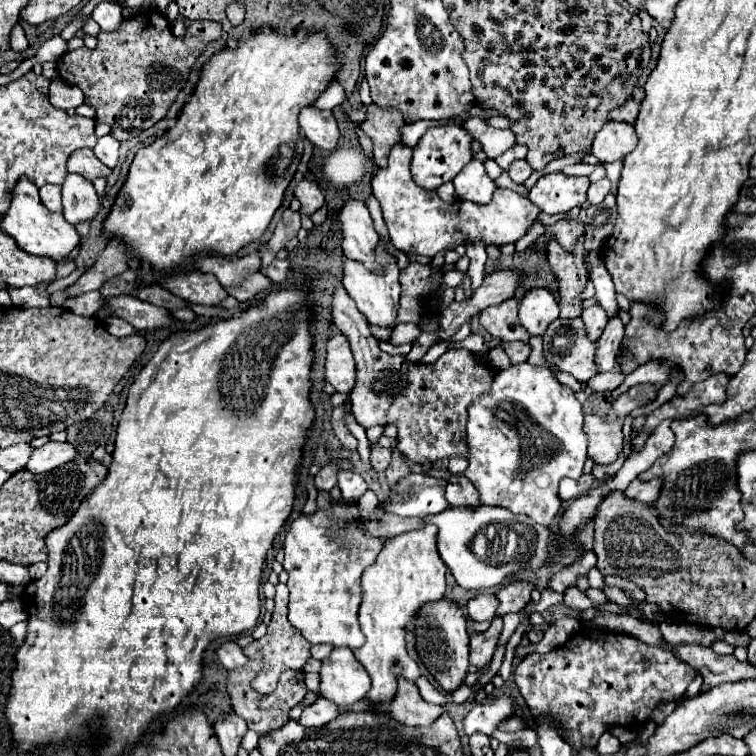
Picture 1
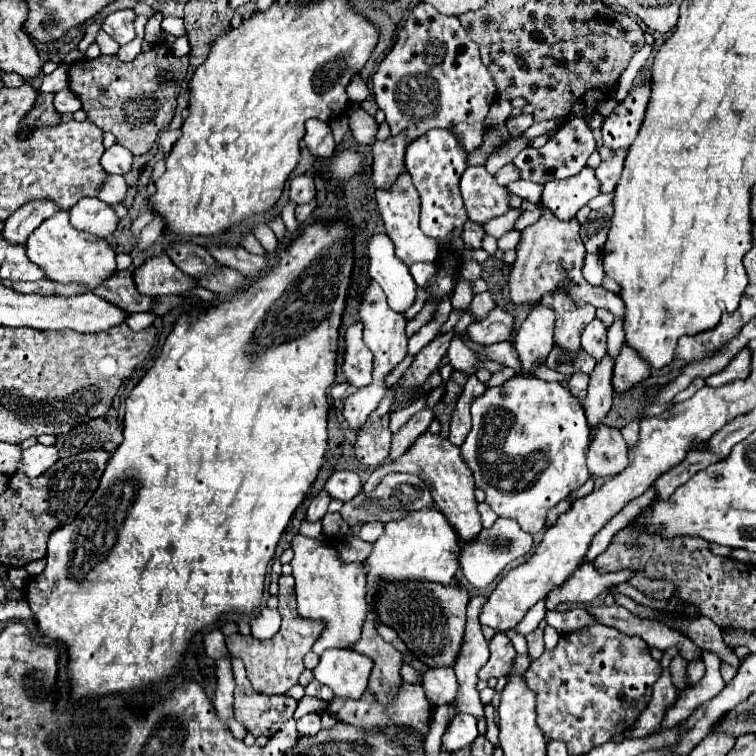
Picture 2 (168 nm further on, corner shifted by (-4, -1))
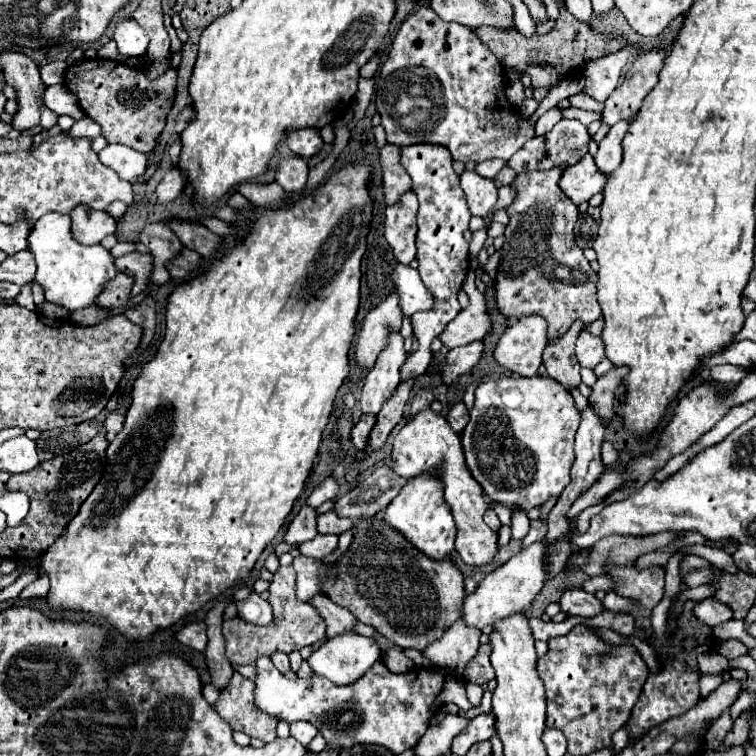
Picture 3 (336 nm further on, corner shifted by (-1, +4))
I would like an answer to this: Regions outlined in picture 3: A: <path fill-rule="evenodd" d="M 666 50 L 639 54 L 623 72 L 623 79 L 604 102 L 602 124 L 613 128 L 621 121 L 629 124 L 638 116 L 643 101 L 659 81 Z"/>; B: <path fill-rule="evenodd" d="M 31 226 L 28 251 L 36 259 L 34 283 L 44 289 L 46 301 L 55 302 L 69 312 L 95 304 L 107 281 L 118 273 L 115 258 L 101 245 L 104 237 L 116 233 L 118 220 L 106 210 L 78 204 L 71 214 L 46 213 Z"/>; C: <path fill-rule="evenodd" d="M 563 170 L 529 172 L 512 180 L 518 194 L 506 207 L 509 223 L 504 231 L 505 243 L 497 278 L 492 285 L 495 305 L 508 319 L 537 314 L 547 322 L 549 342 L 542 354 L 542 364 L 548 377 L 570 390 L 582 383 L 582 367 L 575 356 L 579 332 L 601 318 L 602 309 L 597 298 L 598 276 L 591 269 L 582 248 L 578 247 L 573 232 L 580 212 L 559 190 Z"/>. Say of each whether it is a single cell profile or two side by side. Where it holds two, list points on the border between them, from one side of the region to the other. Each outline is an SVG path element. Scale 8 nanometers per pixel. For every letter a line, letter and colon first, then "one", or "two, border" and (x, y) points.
A: one
B: two, border (70, 214), (70, 233), (84, 244), (100, 244)
C: two, border (585, 326), (580, 319), (576, 319), (562, 334), (549, 340)

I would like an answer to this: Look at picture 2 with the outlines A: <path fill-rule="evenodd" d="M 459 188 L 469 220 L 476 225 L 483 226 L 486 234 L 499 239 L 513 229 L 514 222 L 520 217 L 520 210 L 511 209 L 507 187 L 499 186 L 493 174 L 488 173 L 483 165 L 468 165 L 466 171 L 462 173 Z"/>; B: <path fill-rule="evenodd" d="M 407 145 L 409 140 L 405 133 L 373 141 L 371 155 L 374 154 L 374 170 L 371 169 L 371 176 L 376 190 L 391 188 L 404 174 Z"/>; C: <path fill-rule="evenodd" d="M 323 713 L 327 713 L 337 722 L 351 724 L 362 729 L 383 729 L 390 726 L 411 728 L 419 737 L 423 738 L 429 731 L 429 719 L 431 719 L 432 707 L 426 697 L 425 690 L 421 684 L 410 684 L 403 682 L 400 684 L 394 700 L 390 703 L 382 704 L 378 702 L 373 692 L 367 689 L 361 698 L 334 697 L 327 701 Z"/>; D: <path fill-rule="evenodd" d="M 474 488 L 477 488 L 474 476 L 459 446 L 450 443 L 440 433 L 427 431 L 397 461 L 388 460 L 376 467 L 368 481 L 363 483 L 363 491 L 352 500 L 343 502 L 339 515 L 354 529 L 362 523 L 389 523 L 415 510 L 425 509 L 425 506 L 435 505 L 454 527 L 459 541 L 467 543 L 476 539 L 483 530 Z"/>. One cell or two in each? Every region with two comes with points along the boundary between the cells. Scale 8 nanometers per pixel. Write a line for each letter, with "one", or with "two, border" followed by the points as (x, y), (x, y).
A: two, border (511, 209), (496, 217), (491, 217), (482, 225)
B: one
C: one
D: two, border (363, 491), (372, 489), (387, 473), (414, 473), (427, 487), (434, 504)

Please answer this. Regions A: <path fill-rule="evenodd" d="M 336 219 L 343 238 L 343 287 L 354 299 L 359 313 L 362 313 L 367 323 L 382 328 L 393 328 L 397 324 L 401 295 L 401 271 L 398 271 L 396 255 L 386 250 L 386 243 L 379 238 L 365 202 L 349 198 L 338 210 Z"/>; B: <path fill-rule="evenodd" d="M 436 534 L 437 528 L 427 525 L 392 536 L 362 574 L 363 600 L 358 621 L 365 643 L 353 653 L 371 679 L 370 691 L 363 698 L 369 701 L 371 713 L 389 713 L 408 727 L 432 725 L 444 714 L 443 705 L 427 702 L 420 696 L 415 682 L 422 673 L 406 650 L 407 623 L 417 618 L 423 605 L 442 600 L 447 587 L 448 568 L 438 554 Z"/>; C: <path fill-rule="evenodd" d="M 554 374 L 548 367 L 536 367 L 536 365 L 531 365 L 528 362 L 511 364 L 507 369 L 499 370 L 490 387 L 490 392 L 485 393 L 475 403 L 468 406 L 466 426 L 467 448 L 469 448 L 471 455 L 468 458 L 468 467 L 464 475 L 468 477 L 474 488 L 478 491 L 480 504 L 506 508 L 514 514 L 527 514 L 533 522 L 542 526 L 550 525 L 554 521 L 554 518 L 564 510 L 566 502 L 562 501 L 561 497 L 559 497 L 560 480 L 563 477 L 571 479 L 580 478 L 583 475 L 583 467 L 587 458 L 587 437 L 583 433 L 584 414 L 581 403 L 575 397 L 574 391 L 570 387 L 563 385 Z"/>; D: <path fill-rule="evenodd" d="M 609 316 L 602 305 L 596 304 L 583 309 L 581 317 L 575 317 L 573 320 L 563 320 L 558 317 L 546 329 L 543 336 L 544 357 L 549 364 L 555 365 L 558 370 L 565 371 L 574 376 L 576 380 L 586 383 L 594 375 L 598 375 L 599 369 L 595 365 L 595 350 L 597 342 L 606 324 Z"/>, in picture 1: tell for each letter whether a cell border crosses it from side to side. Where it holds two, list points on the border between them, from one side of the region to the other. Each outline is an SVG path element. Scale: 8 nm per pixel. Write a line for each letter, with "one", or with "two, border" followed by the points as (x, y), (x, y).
A: two, border (378, 237), (373, 248), (374, 262), (378, 270), (372, 270), (359, 260), (344, 255)
B: two, border (414, 683), (402, 677), (397, 681), (397, 691), (390, 700), (388, 712)
C: one
D: two, border (581, 317), (586, 334), (596, 342)

